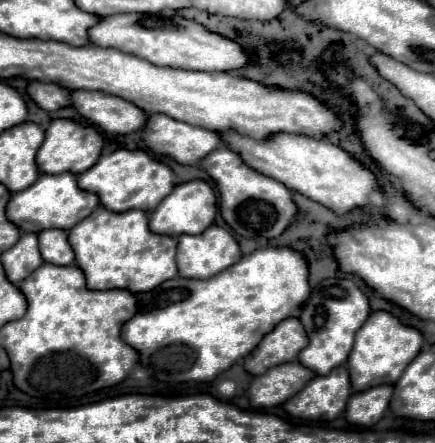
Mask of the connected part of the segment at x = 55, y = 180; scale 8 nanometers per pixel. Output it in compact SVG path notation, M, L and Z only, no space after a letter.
M72 173L40 175L28 189L12 193L6 203L6 219L24 233L40 233L44 229L72 229L76 223L86 219L98 205L98 195L78 189Z

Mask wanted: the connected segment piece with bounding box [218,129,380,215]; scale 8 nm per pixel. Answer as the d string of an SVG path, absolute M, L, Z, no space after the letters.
M234 129L218 133L222 143L228 145L250 169L272 177L286 185L292 191L298 191L338 215L346 215L354 207L366 207L372 193L380 191L374 175L364 169L350 153L342 151L340 147L314 137L304 135L290 135L290 133L274 133L262 141L252 137L240 135Z

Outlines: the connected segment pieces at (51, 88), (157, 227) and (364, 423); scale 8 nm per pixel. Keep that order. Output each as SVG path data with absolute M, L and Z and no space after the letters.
M30 81L26 93L44 111L58 111L62 107L68 107L68 95L70 95L70 91L64 89L64 87L60 87L60 85Z
M198 179L198 181L176 185L172 189L172 193L166 199L162 199L162 203L156 207L156 211L150 213L148 227L152 233L170 235L170 237L178 237L184 233L198 235L200 231L204 231L206 227L210 227L214 223L214 217L216 217L216 193L210 183Z
M370 387L368 391L352 393L346 407L348 423L356 427L372 427L376 425L384 411L388 409L388 395L392 395L392 387Z

